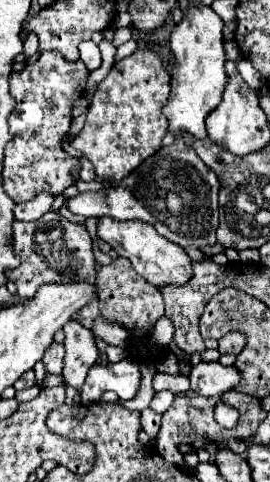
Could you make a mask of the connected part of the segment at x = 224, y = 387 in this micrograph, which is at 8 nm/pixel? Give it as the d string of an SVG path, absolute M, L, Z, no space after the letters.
M199 362L191 366L191 390L201 396L223 396L225 392L233 390L239 380L241 372L237 366L223 366L219 362Z

